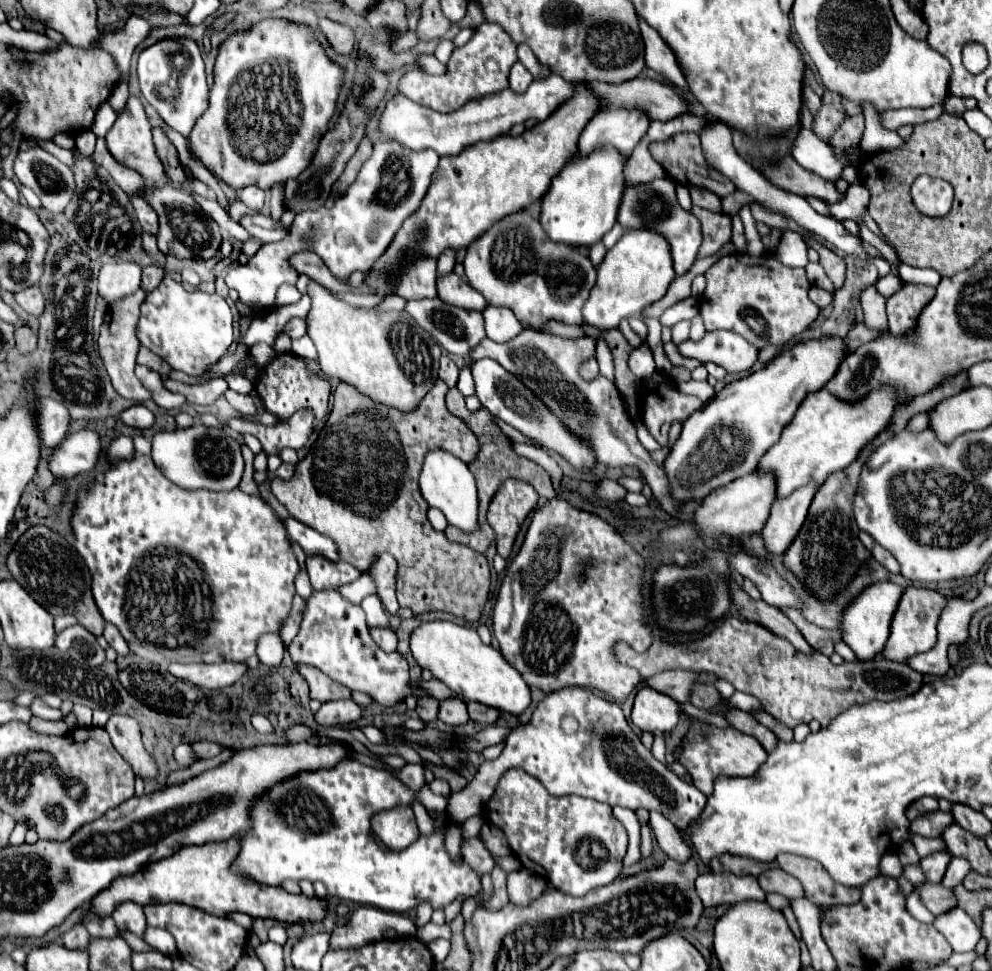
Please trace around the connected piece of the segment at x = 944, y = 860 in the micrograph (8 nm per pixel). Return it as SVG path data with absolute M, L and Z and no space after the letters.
M938 852L938 854L932 854L932 856L926 856L920 860L920 868L926 876L928 882L934 882L938 884L946 872L946 866L950 862L950 854L948 852Z

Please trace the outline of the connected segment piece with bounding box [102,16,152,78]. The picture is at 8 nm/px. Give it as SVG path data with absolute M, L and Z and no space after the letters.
M130 16L122 30L118 30L114 34L104 34L102 46L108 54L114 56L114 62L118 64L116 68L120 70L120 74L124 78L128 78L134 48L148 36L150 28L152 28L152 24L148 24L144 18Z

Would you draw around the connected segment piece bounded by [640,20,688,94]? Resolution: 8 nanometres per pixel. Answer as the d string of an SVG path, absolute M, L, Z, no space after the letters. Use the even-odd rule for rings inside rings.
M640 20L642 38L646 44L646 66L662 74L666 80L670 80L682 94L688 94L688 84L678 68L678 62L672 54L672 50L664 44L664 40L656 34L654 28L650 28L644 20Z

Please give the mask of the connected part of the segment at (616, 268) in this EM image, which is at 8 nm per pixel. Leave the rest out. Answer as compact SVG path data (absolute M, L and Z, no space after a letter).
M650 230L624 232L618 244L608 250L604 262L596 268L596 272L598 280L590 290L590 298L586 300L582 314L584 322L600 332L618 328L620 320L642 314L646 306L654 304L666 294L670 282L676 278L668 242Z

